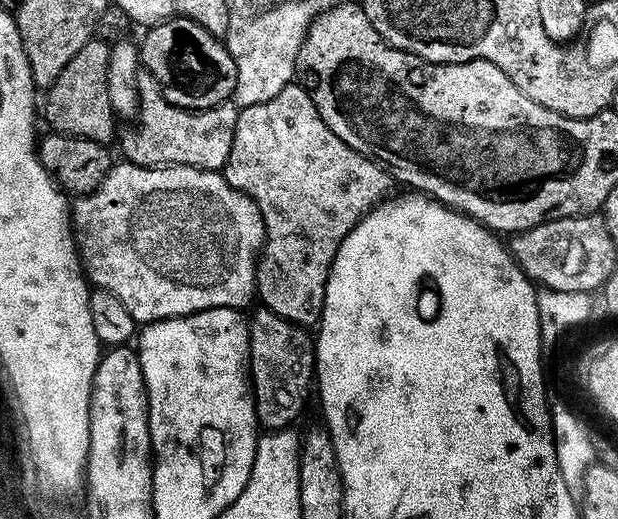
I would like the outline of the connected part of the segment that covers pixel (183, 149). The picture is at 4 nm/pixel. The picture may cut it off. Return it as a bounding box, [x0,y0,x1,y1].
[122,72,239,171]

